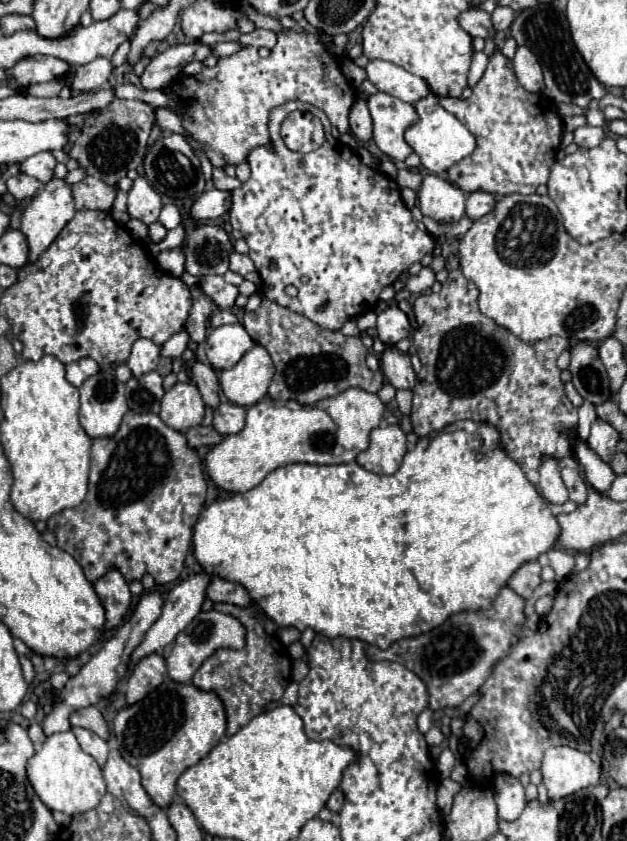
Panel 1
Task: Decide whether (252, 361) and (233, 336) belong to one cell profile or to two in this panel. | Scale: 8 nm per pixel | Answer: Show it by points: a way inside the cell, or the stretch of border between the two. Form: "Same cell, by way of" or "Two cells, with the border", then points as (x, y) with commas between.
Two cells, with the border (218, 373), (234, 367), (255, 344)

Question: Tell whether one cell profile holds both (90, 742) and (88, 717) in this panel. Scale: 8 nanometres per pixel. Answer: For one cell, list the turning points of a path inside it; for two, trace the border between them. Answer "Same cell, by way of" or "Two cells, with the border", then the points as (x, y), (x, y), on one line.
Two cells, with the border (71, 727), (83, 727), (89, 729), (90, 731), (96, 733), (96, 735), (99, 735), (101, 738), (110, 741)

